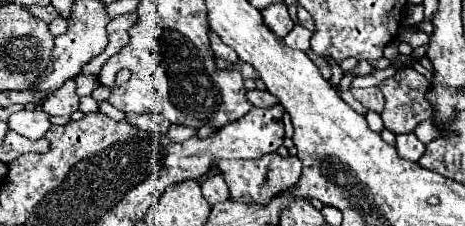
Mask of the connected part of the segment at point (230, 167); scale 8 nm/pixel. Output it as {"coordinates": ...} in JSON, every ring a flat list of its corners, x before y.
{"coordinates":[[269,153,259,159,249,159,249,161,219,161,217,167,229,185,231,199,241,201,241,203,265,203,267,199,273,199,279,191,293,187,301,177,299,159,297,157,283,159,277,153]]}

